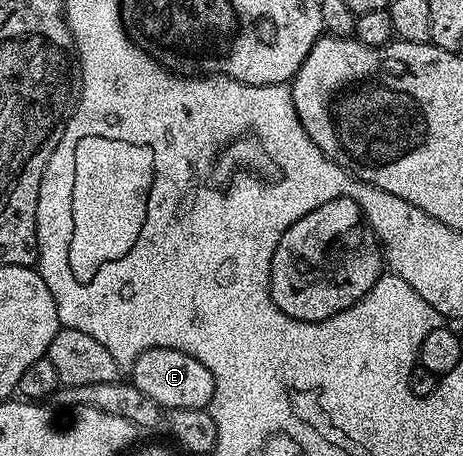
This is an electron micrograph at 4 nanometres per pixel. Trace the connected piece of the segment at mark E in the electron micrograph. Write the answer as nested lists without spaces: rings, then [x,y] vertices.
[[[156,347],[144,351],[134,364],[129,366],[128,373],[130,373],[129,380],[136,387],[140,387],[140,391],[144,391],[148,399],[152,399],[166,411],[206,409],[214,394],[212,371],[208,371],[208,367],[200,363],[200,359],[192,359],[192,355],[184,351],[176,351],[168,347]]]

